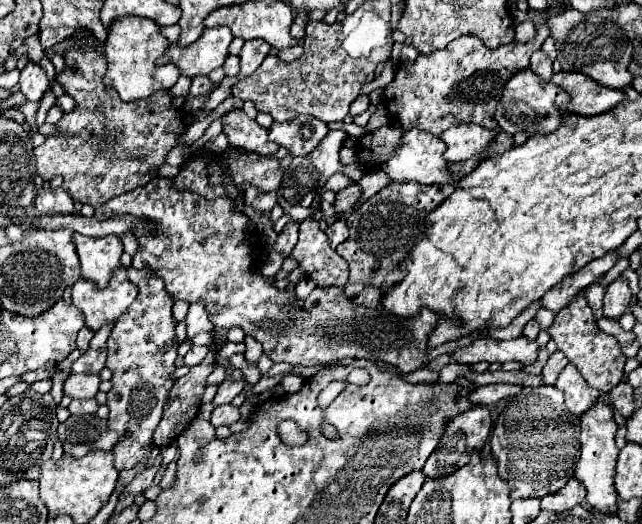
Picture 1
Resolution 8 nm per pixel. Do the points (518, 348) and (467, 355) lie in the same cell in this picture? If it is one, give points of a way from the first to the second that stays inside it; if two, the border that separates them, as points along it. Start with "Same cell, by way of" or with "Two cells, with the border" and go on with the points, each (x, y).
Same cell, by way of (493, 351)

